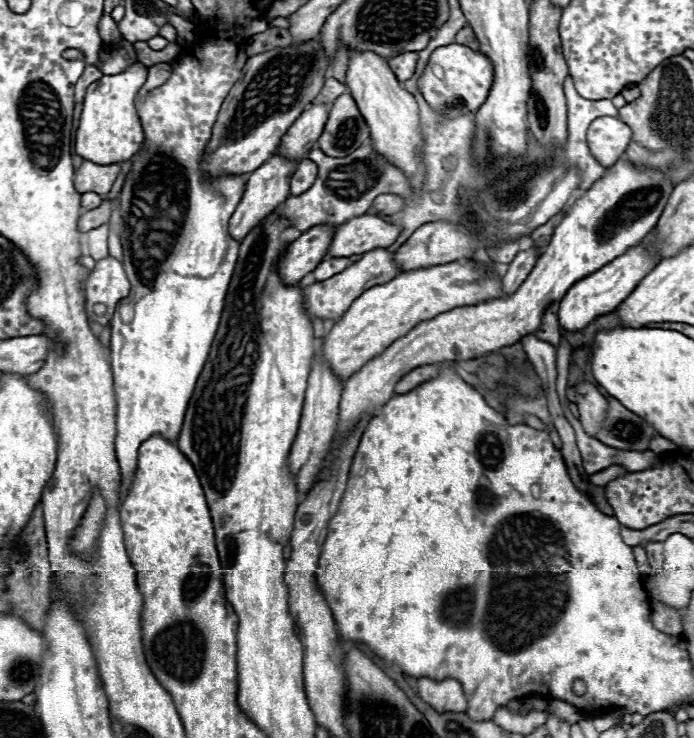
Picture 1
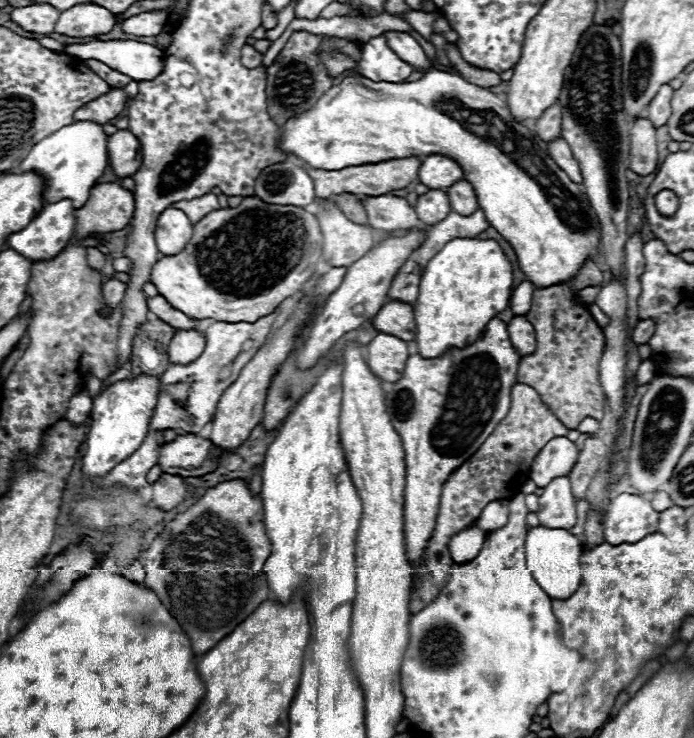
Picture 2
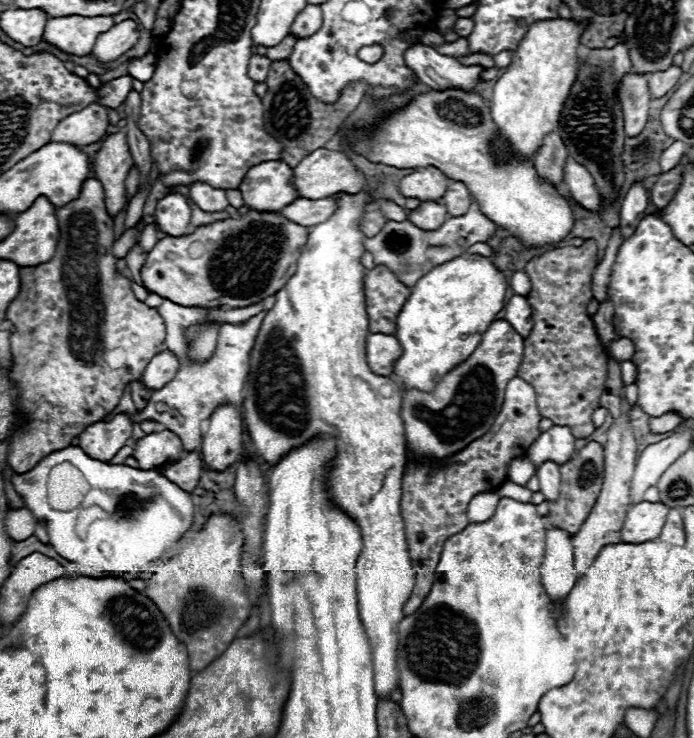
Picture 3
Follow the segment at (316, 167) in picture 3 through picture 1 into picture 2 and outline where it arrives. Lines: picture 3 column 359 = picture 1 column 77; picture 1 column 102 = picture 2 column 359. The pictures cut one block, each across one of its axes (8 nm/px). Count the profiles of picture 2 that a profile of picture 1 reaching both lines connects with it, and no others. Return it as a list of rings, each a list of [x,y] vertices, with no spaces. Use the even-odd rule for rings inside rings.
[[[410,156],[410,158],[392,158],[392,160],[386,160],[386,162],[378,162],[378,164],[350,166],[350,168],[342,168],[342,170],[322,170],[322,168],[312,168],[298,158],[294,158],[294,160],[314,180],[314,188],[316,188],[318,198],[332,198],[332,194],[342,194],[342,192],[366,194],[366,196],[370,196],[370,194],[390,194],[392,190],[406,188],[410,182],[418,180],[418,170],[420,170],[420,164],[422,164],[422,158]]]

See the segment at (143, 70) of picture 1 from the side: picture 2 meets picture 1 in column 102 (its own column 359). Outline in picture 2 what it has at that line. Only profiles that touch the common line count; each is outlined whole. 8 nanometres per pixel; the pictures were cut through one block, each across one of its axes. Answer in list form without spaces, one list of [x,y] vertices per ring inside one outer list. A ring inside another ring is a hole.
[[[430,68],[422,80],[402,84],[372,82],[364,76],[350,76],[322,94],[310,110],[290,118],[280,130],[280,148],[286,154],[324,170],[340,170],[348,166],[428,154],[444,154],[454,158],[464,170],[464,180],[474,186],[486,220],[512,244],[520,270],[536,288],[554,286],[576,278],[584,262],[588,258],[594,260],[598,254],[602,240],[600,222],[580,186],[558,168],[558,164],[546,154],[544,146],[536,142],[532,130],[510,114],[504,100],[456,74]]]

